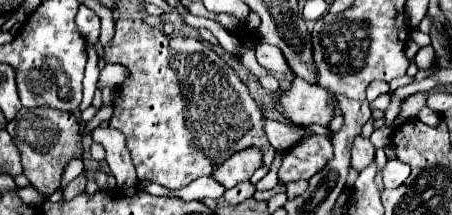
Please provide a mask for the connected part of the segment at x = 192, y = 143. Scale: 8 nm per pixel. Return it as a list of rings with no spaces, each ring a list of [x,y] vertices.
[[[118,18],[114,20],[114,38],[104,46],[102,58],[108,64],[122,64],[130,72],[130,76],[120,84],[120,90],[116,86],[110,126],[126,136],[126,146],[132,154],[138,180],[150,180],[164,188],[178,190],[200,176],[210,176],[220,162],[234,152],[256,146],[262,152],[274,154],[274,148],[264,134],[264,118],[260,108],[250,98],[244,82],[208,42],[202,44],[200,40],[182,36],[170,38],[144,20]]]

